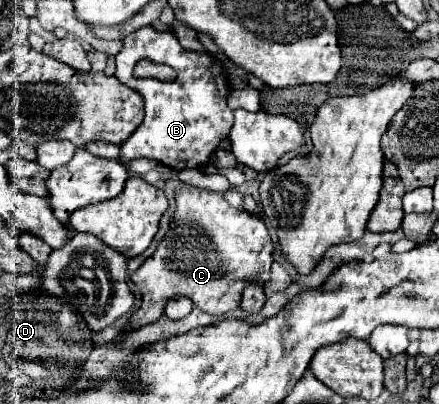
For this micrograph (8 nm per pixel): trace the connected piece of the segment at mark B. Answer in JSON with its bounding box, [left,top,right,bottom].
[116,27,234,167]

